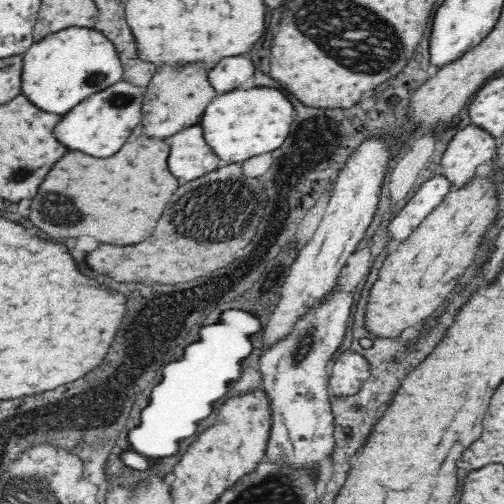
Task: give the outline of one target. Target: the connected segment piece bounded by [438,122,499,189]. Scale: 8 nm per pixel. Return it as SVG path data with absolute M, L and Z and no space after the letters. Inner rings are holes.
M470 123L454 134L447 144L442 160L443 173L453 189L460 189L475 175L476 168L492 160L498 152L499 140L482 127Z

